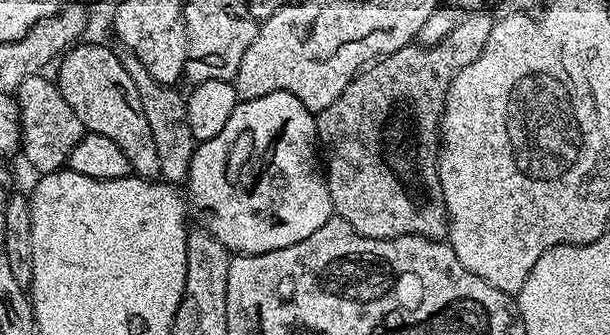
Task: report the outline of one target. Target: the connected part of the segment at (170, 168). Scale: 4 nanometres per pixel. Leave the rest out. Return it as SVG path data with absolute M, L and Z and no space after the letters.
M125 53L123 60L126 72L130 72L130 80L134 80L134 88L138 88L138 96L142 96L142 108L146 112L146 120L150 120L150 132L154 132L154 148L158 148L158 160L160 161L160 178L169 184L180 184L192 166L192 153L198 149L196 138L190 132L190 124L186 124L185 95L179 94L176 86L167 86L154 80L154 76L150 76L150 72L142 68L142 60L138 60L134 55Z

